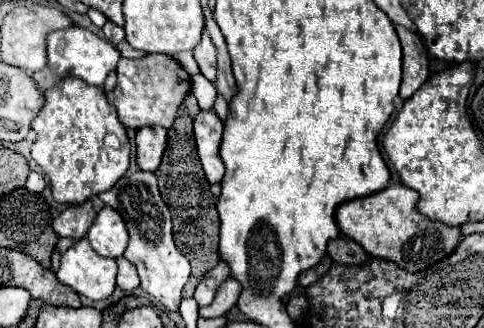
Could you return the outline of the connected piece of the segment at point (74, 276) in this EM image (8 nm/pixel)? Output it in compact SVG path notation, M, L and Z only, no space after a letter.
M81 238L61 256L57 278L89 300L105 300L115 290L115 260L101 258L89 240Z

